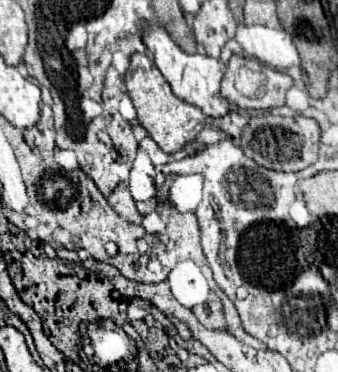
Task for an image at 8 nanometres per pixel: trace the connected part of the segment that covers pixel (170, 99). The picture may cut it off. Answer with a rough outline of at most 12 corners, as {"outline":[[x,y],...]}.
{"outline":[[148,55],[124,75],[140,125],[174,153],[204,125],[240,139],[246,117],[208,121],[178,99]]}

